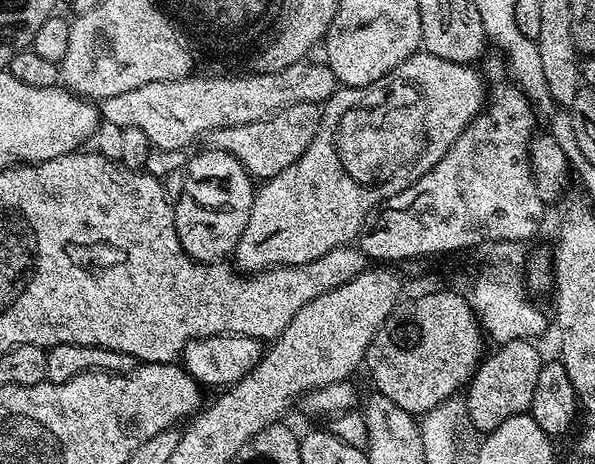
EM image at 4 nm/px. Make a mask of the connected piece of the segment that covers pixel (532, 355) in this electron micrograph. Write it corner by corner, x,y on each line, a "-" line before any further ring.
519,339
509,341
497,346
494,354
487,356
474,370
474,376
465,386
464,413
470,421
479,429
479,434
491,433
504,419
512,419
521,413
530,412
532,395
536,391
536,375
540,375
543,354
538,354
538,349
533,340

